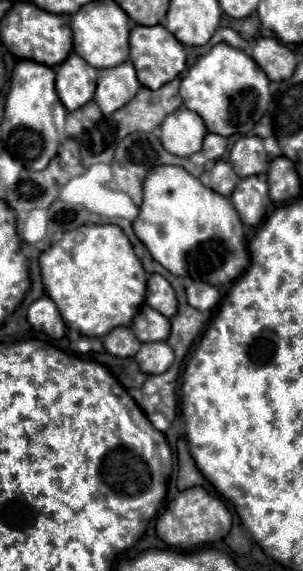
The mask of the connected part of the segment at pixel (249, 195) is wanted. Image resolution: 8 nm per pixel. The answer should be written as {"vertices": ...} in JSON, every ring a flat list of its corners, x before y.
{"vertices":[[258,175,240,179,240,183,230,195,230,201,236,207,244,225,262,223,262,219,268,213,268,207,272,205,268,197,268,183,264,177]]}

